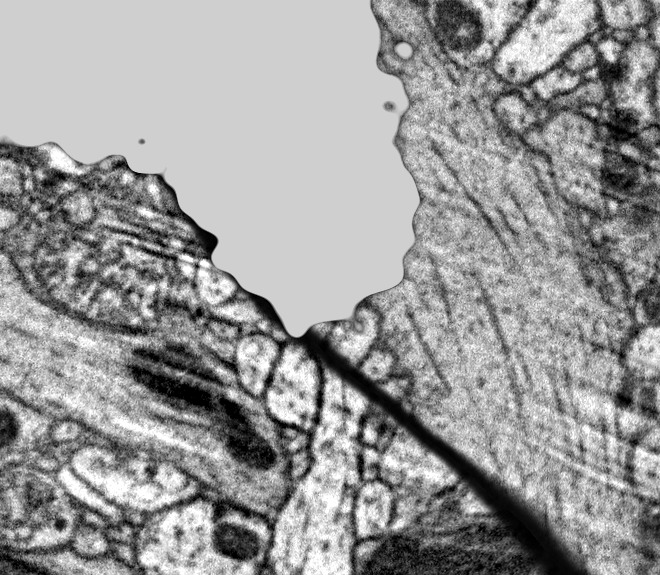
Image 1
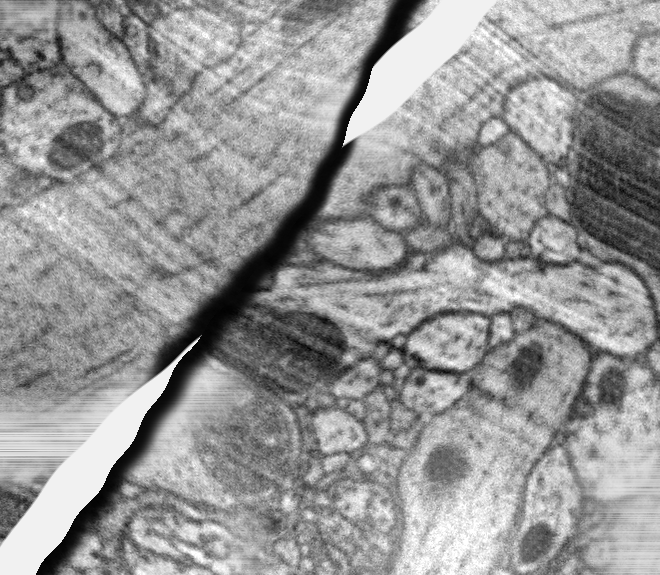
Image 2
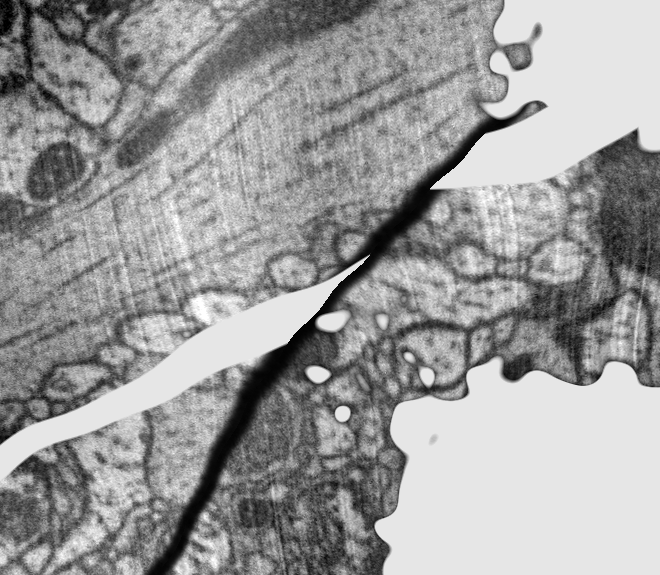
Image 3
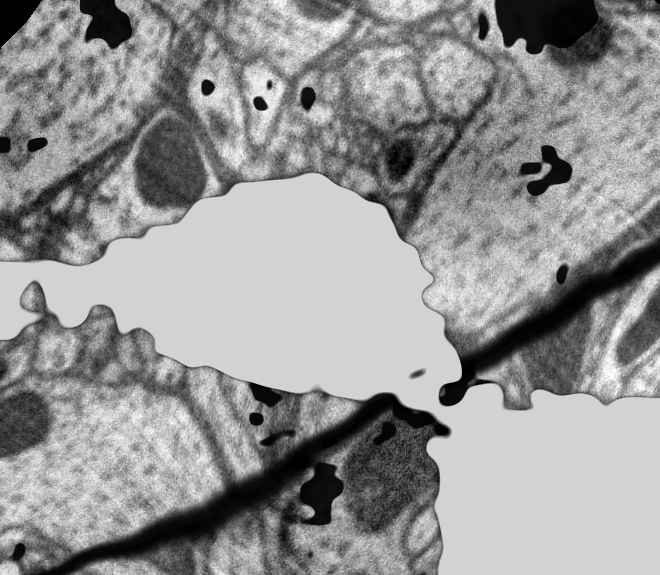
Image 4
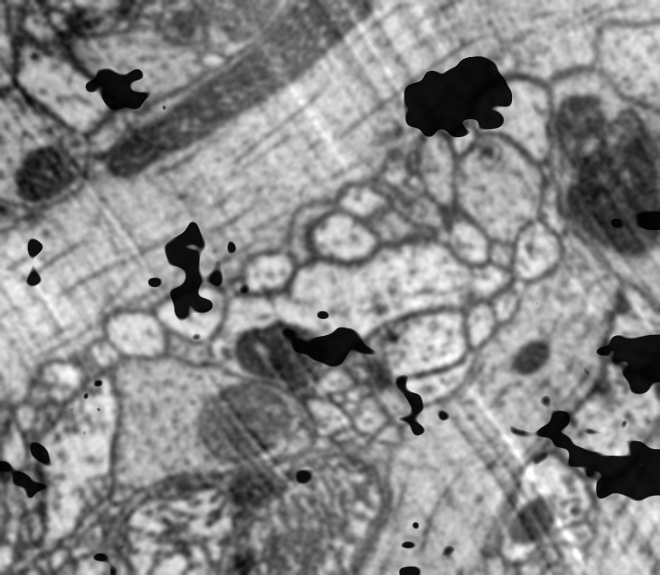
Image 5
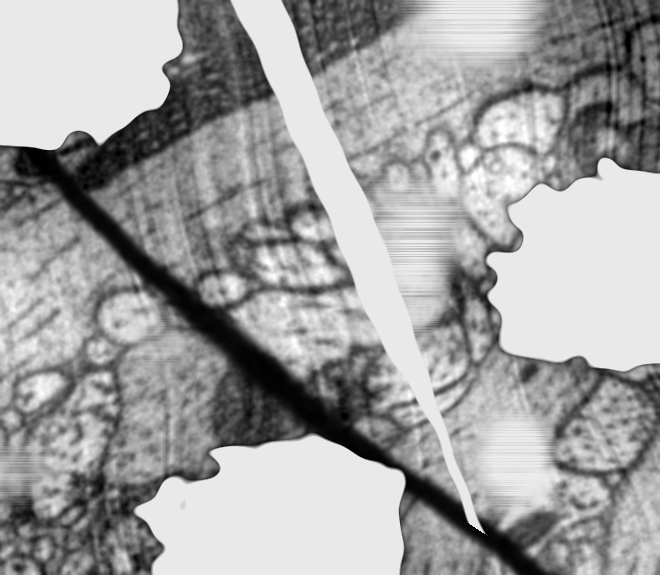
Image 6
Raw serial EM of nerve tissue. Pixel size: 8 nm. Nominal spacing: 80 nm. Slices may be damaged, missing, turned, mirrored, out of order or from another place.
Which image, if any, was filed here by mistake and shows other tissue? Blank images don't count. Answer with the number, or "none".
4

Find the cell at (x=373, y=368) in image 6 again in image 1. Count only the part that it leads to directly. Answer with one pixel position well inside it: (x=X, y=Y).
(x=293, y=394)

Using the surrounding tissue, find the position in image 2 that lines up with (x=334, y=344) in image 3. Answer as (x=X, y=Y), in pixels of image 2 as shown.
(x=333, y=347)

